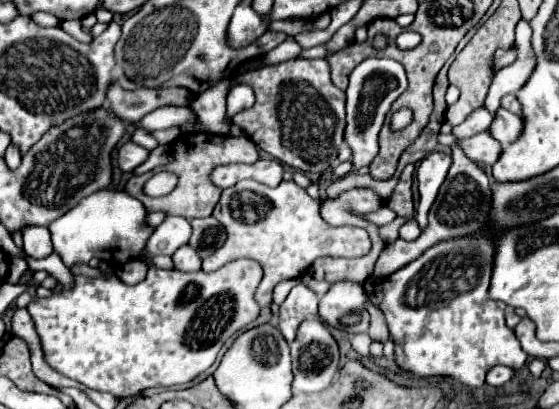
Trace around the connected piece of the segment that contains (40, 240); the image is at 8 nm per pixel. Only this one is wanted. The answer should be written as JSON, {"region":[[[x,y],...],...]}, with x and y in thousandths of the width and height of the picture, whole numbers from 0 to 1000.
{"region":[[[43,553],[39,577],[43,577],[43,616],[50,626],[79,631],[79,626],[93,621],[89,567],[82,553]]]}

